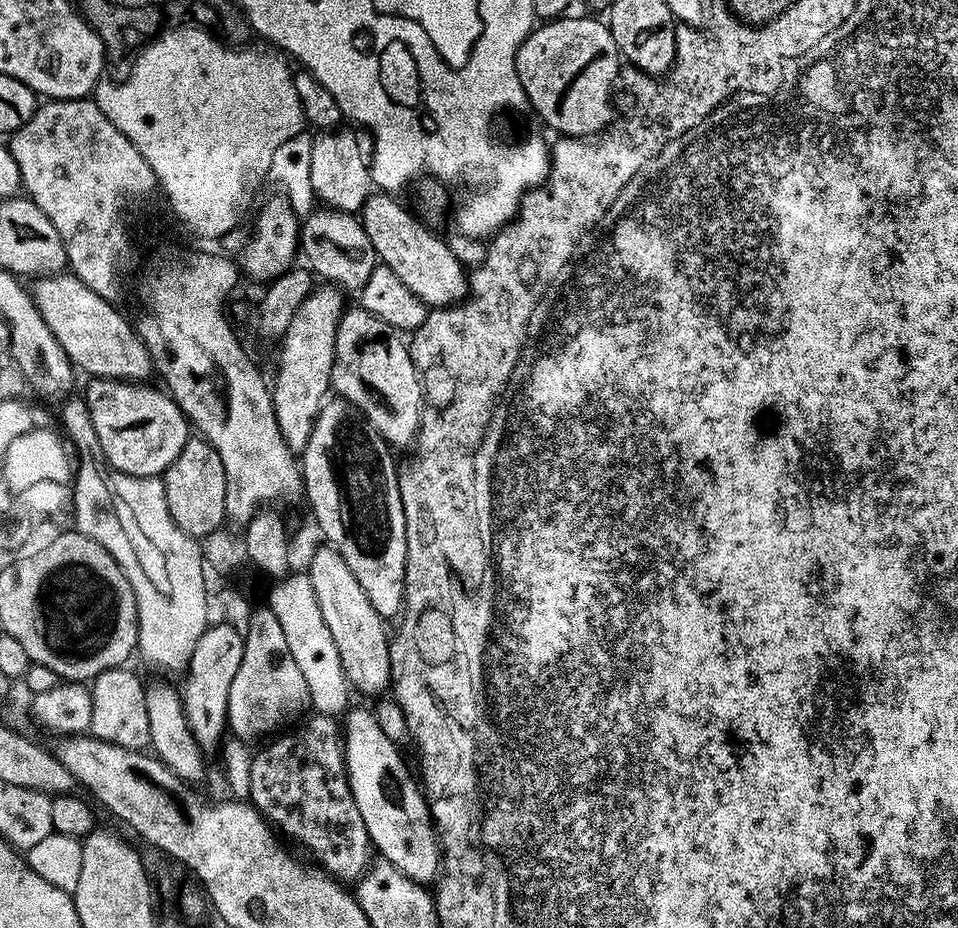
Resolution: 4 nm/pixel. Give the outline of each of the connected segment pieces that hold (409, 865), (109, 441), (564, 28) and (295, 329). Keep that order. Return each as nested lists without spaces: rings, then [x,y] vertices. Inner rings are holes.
[[[354,708],[342,720],[344,769],[348,772],[354,802],[358,802],[358,814],[362,814],[362,822],[366,822],[372,847],[414,883],[431,885],[442,867],[440,838],[432,822],[431,807],[413,769],[412,772],[408,769],[400,753],[401,745],[382,734],[375,711]]]
[[[92,378],[87,381],[88,396],[86,403],[90,422],[94,422],[94,431],[98,433],[98,442],[102,442],[102,454],[108,459],[111,468],[117,468],[131,476],[159,476],[182,454],[182,446],[190,439],[190,425],[187,416],[176,405],[175,400],[168,395],[167,391],[159,387],[147,388],[144,382],[133,382],[130,380],[102,380]]]
[[[565,14],[559,20],[550,20],[541,23],[539,26],[533,27],[526,39],[522,42],[522,46],[518,46],[518,54],[516,55],[516,69],[518,70],[518,82],[522,82],[522,90],[526,94],[530,108],[533,108],[550,127],[560,136],[578,136],[581,138],[592,138],[597,134],[605,131],[611,125],[614,119],[614,92],[612,96],[612,87],[615,89],[618,84],[618,77],[622,67],[622,57],[618,46],[614,42],[612,32],[608,28],[607,23],[603,19],[595,20],[592,16],[572,16],[573,14]]]
[[[327,282],[313,287],[297,308],[282,337],[284,349],[280,352],[280,365],[276,368],[276,384],[274,380],[271,385],[272,401],[278,430],[282,432],[282,438],[293,454],[303,453],[306,442],[310,442],[310,430],[316,415],[330,396],[332,367],[336,357],[336,331],[346,311],[344,299],[345,293]]]

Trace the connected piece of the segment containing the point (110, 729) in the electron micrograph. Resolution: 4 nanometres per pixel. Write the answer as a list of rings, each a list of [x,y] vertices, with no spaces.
[[[128,666],[111,668],[102,674],[98,674],[96,679],[91,681],[92,727],[90,732],[99,740],[105,740],[123,748],[144,750],[149,747],[148,739],[150,738],[150,718],[146,718],[146,694],[144,693],[146,684],[145,681],[140,681],[130,669],[131,667]]]

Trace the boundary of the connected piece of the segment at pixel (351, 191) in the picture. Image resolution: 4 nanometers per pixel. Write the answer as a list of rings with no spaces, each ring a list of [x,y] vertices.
[[[341,126],[313,135],[310,181],[315,199],[325,208],[359,213],[370,193],[372,182],[372,133],[360,126]]]

